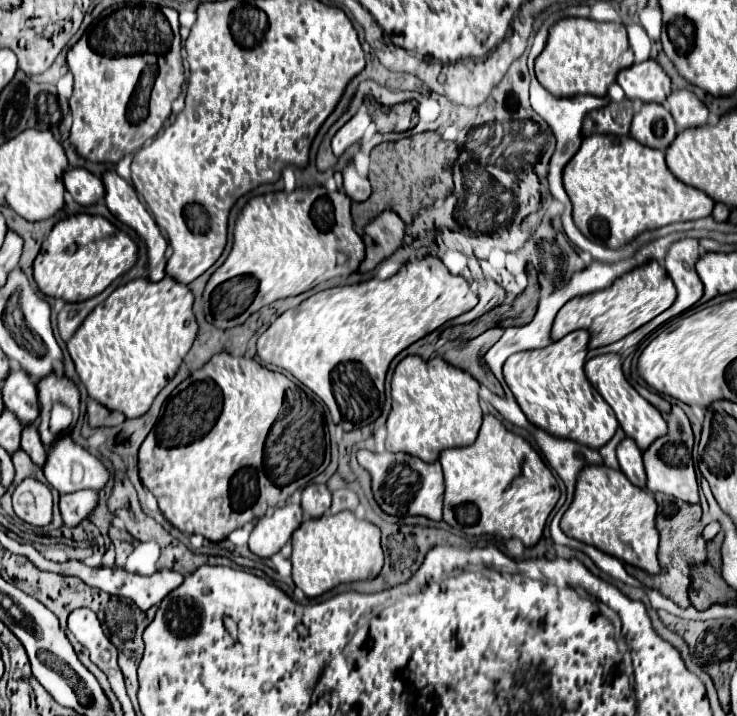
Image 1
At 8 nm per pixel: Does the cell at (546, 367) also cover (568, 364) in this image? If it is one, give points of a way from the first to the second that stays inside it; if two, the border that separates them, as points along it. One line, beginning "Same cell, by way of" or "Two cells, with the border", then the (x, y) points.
Same cell, by way of (558, 364)

